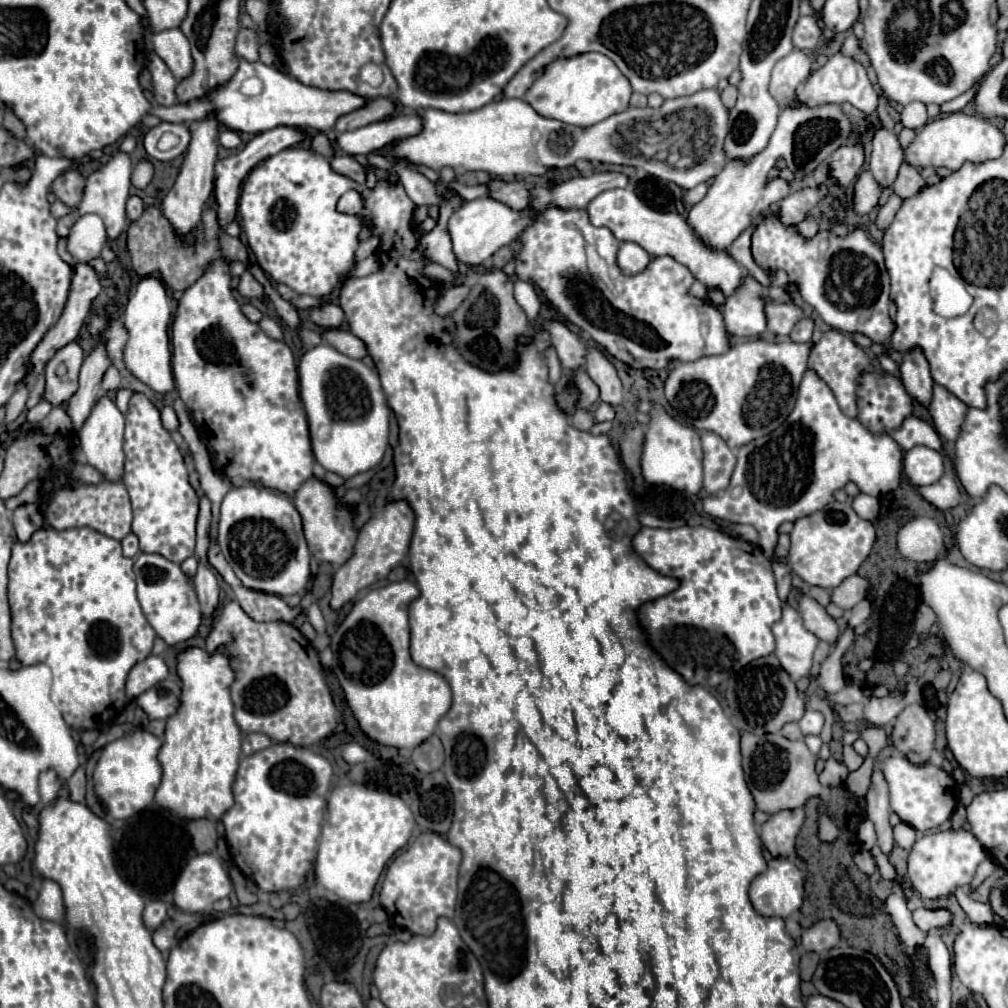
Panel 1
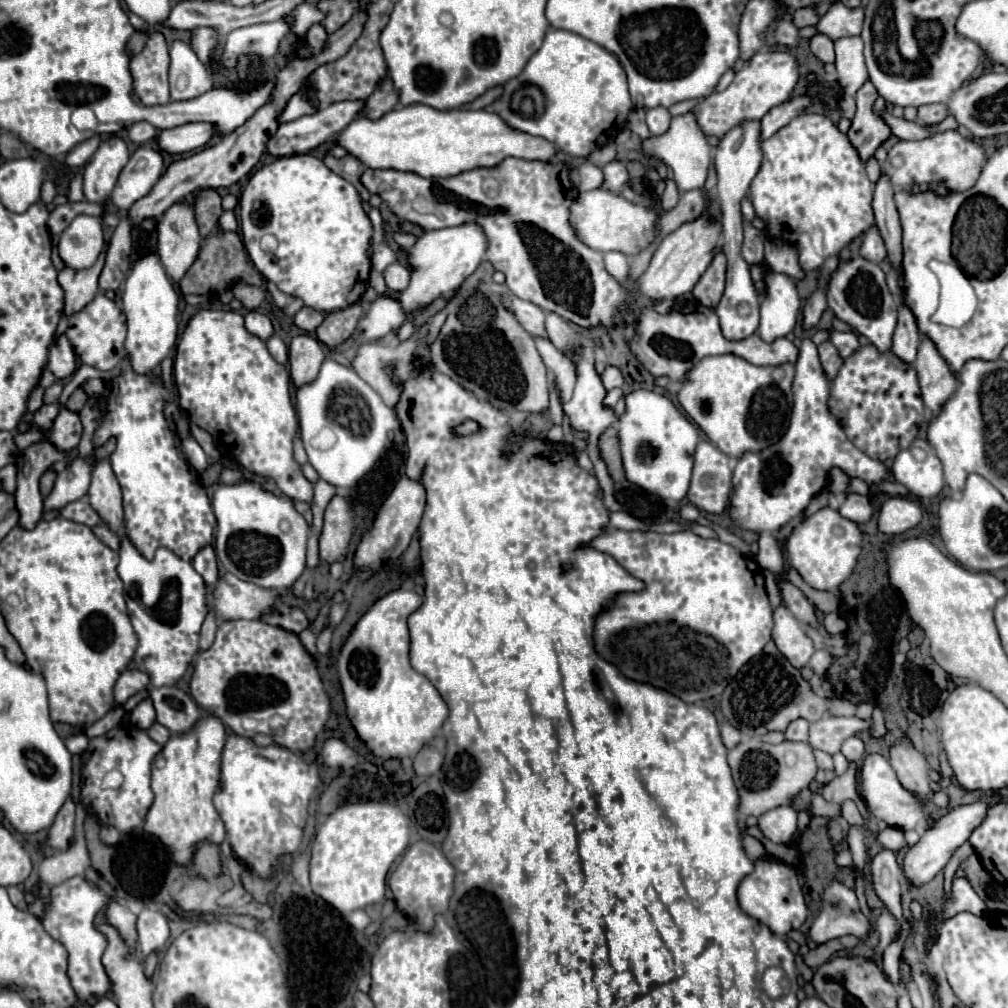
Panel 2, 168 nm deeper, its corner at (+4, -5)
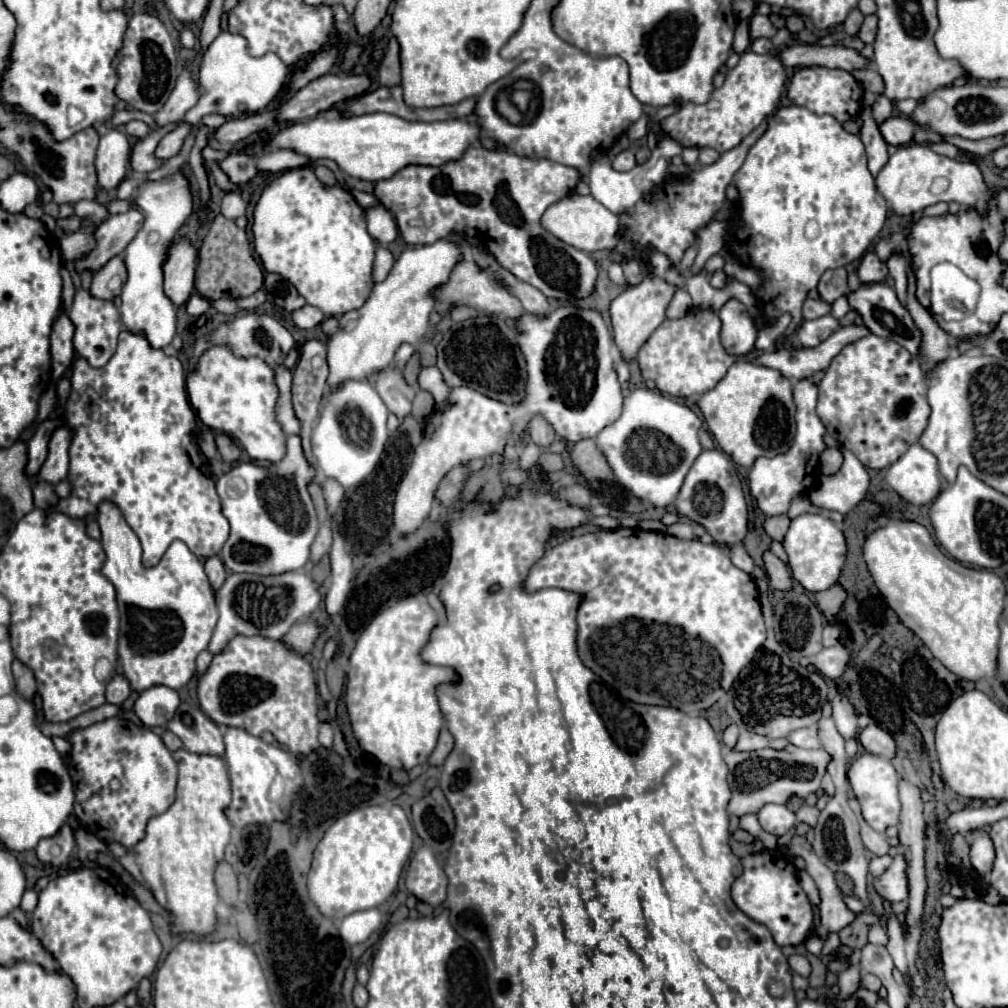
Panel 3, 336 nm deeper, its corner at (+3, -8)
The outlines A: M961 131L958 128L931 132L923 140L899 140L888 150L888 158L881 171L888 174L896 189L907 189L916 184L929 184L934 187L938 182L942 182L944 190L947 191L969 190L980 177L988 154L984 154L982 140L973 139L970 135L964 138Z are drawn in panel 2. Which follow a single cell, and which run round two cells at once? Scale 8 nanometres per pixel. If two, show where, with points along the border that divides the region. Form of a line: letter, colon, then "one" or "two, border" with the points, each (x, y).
A: one

